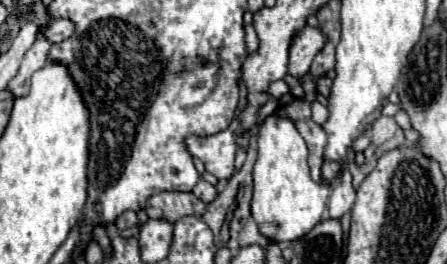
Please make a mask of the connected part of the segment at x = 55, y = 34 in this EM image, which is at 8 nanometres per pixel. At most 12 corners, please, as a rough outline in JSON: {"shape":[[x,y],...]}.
{"shape":[[66,18],[48,20],[42,34],[48,42],[72,36],[72,22]]}

